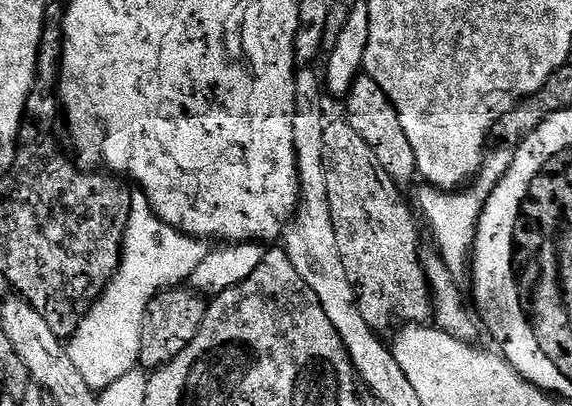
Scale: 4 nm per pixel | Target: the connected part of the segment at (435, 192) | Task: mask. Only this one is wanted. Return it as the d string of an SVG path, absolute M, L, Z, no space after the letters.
M499 145L486 154L477 178L459 190L440 190L436 186L426 186L417 195L420 216L425 219L433 233L436 248L447 263L448 270L458 281L464 280L469 271L474 239L479 235L481 216L488 208L488 200L496 194L498 183L504 180L513 166L515 151L512 146Z

